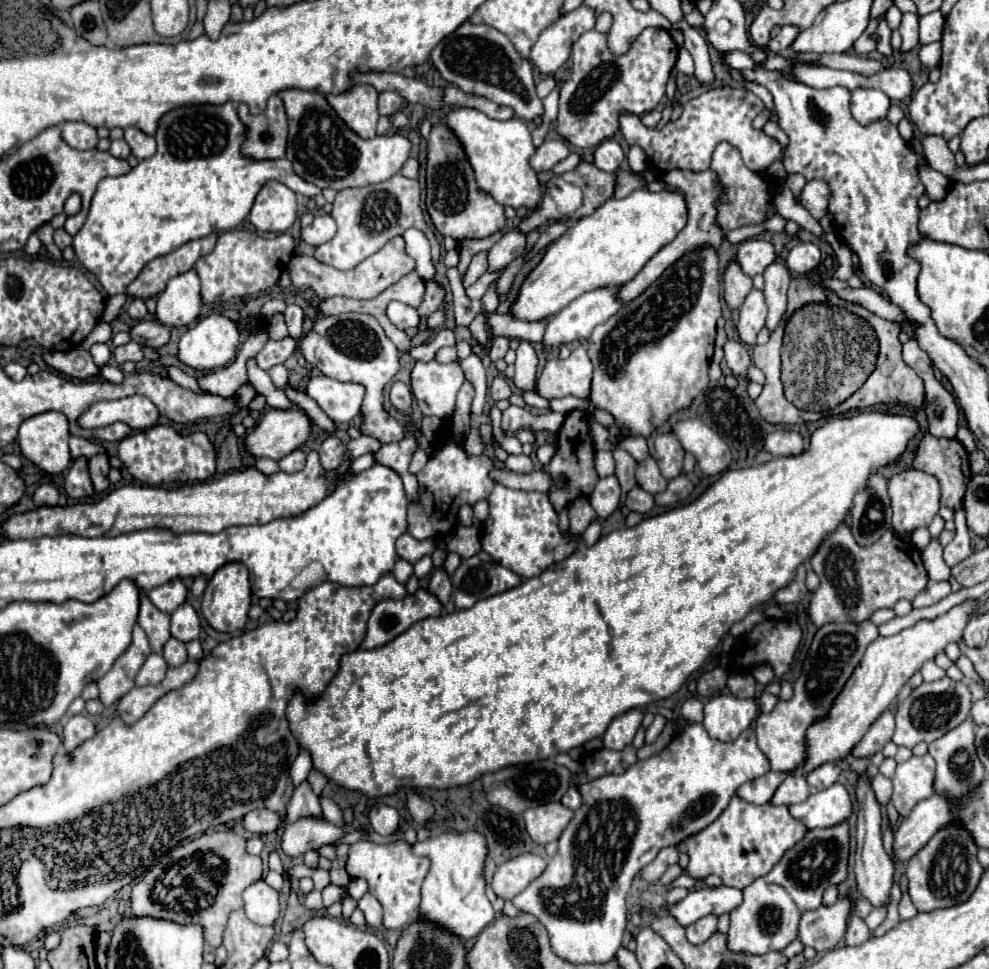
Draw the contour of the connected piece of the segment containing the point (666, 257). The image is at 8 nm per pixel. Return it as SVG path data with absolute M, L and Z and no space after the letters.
M674 169L664 173L663 181L672 187L675 186L685 195L685 203L687 203L687 225L677 233L677 237L675 237L671 243L667 243L665 247L661 247L661 249L647 261L647 265L637 273L635 279L631 279L629 283L625 283L625 285L617 291L617 299L619 299L623 305L627 305L627 303L633 301L635 297L639 297L639 295L641 295L669 265L673 265L683 253L689 253L689 251L693 251L693 249L697 249L697 247L705 247L705 245L717 249L717 247L721 245L721 241L723 241L723 231L721 231L721 227L717 225L717 221L715 221L715 217L717 217L715 201L717 201L719 191L721 191L715 173L713 173L711 169L701 171L701 173Z

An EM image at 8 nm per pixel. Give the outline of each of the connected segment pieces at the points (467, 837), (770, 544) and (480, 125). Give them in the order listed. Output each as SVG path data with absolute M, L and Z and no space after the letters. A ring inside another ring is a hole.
M479 831L443 833L415 843L413 853L431 859L429 879L423 881L421 889L421 917L437 923L439 927L459 935L465 941L477 937L495 919L495 909L485 895L483 867L489 853L485 835Z
M859 413L851 417L829 419L823 427L817 427L811 433L809 447L803 453L789 455L789 457L775 457L757 467L727 469L695 501L675 507L671 511L665 511L661 515L645 517L635 527L617 529L605 535L603 539L599 539L591 547L579 545L569 557L569 579L549 569L541 577L525 579L521 585L505 593L477 601L471 609L459 609L455 613L423 619L379 649L371 649L371 651L357 649L349 655L343 655L337 677L331 681L325 693L317 699L317 703L305 699L301 693L295 693L295 697L289 701L287 719L291 723L291 731L297 737L301 749L307 749L311 753L315 769L325 773L337 785L361 791L369 797L389 795L399 787L443 789L443 787L467 785L483 773L491 773L509 765L549 759L573 747L579 747L591 739L597 739L605 733L607 725L617 715L635 707L645 707L653 701L659 701L677 693L687 681L687 677L707 661L711 651L717 647L723 635L729 633L733 623L741 621L755 607L769 603L777 589L783 589L785 585L789 585L789 581L793 581L797 573L797 565L813 557L813 553L817 553L817 549L821 547L821 541L825 541L825 537L829 537L829 533L833 533L847 519L849 509L853 507L855 493L865 489L865 485L869 483L869 477L879 467L895 463L907 449L907 443L919 433L919 429L921 429L919 421L909 415ZM599 609L607 611L607 625Z
M461 107L449 111L443 123L449 129L453 129L455 135L461 139L481 191L489 193L503 207L511 205L513 209L517 207L535 209L539 205L541 185L537 173L529 165L535 147L531 143L531 131L527 129L525 123L521 123L521 119L513 117L509 121L497 121L497 119L489 119L485 113L477 109Z

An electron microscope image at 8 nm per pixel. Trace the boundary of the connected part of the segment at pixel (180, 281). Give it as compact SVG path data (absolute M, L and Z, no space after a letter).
M191 269L173 277L157 299L157 321L167 327L185 327L199 317L201 285L197 271Z

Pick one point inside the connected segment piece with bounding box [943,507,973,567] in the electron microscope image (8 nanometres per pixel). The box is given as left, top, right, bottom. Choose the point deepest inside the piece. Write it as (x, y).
(960, 548)

